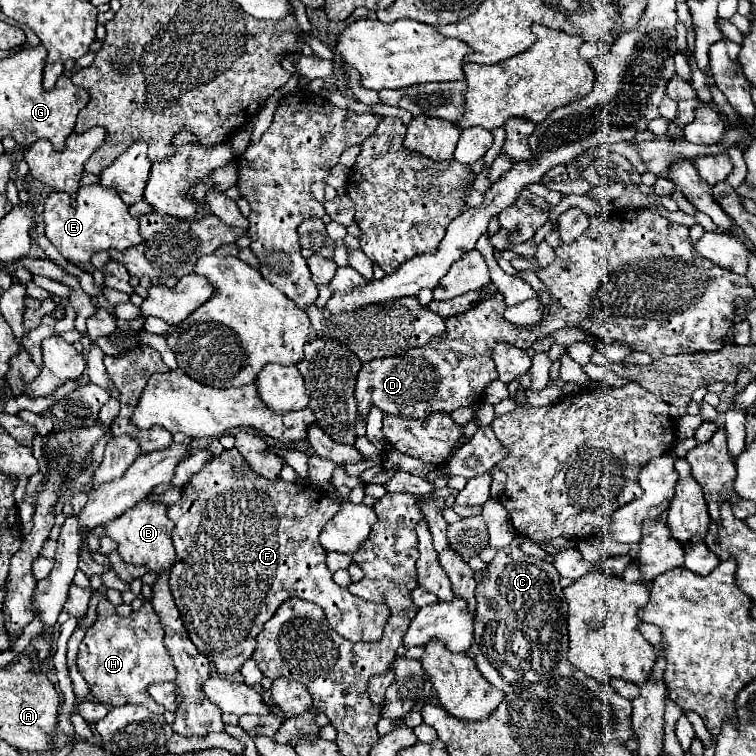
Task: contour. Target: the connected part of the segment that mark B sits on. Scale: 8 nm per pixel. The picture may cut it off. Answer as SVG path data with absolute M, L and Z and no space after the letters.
M149 497L139 501L133 509L127 509L121 517L109 521L105 525L105 531L111 539L117 541L117 551L121 553L123 561L133 563L133 565L147 565L149 571L163 571L171 569L175 563L175 549L171 545L171 531L173 531L173 521L167 517L169 505L161 501L151 501Z

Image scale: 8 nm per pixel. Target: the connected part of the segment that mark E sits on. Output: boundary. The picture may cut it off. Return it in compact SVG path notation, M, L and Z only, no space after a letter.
M101 185L81 187L79 201L73 205L69 195L55 191L45 201L45 235L59 249L59 253L73 265L87 265L97 251L125 251L141 243L139 219L129 215L129 207L121 201L119 193Z

